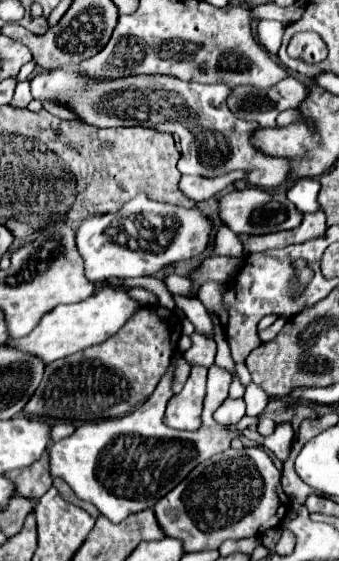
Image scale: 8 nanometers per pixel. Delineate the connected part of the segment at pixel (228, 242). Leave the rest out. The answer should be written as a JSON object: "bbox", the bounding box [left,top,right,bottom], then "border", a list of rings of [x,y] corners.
{"bbox":[214,226,244,256],"border":[[[226,226],[218,230],[216,242],[214,242],[216,256],[242,256],[242,250],[244,250],[244,242],[236,232],[232,232]]]}

